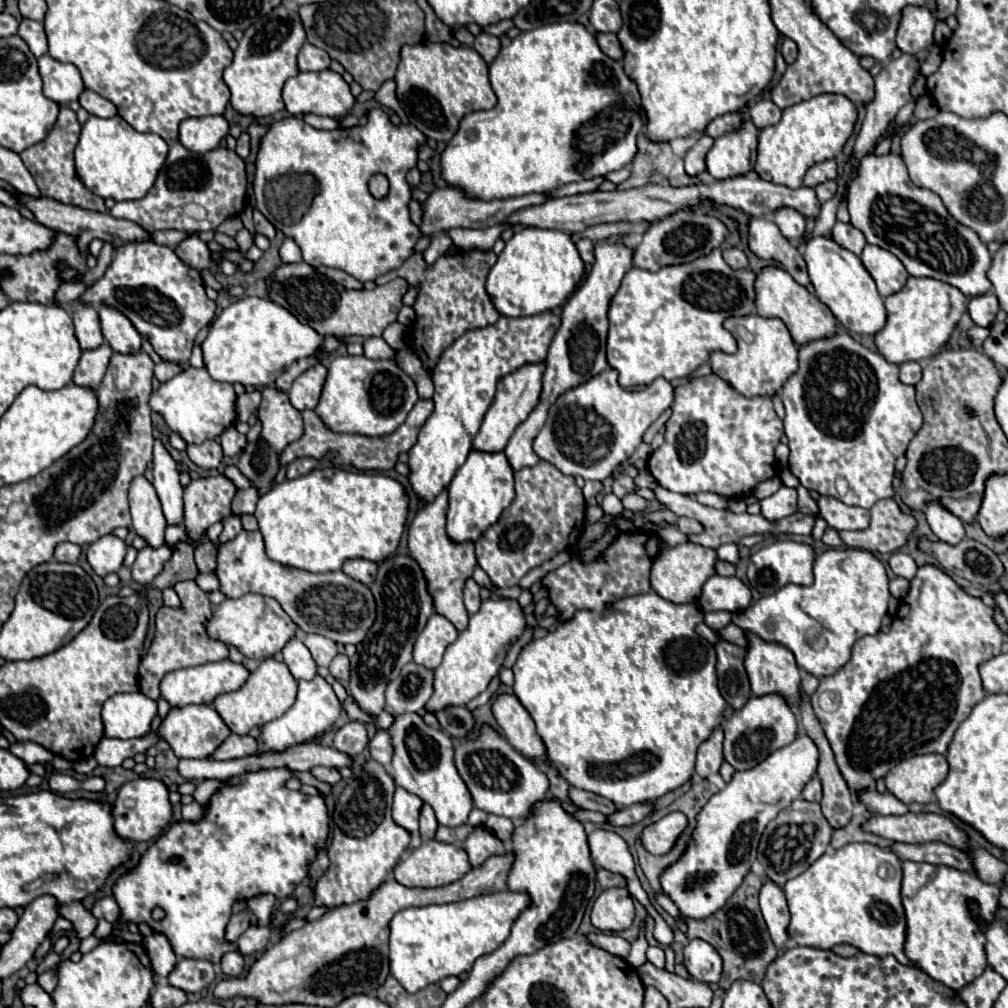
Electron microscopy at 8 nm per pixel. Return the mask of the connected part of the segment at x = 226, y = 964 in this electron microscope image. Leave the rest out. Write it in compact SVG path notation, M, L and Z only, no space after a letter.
M237 950L225 952L219 966L221 966L221 972L227 974L227 976L241 976L241 972L243 972L243 956L241 956L241 952L237 952Z

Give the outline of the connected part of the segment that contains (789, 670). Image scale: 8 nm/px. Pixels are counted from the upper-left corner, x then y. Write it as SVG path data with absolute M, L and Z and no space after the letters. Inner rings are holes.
M749 634L749 648L745 656L745 668L749 674L751 690L755 696L769 696L769 694L779 694L785 698L789 706L801 704L801 676L799 676L799 666L795 662L795 656L791 650L785 650L785 646L777 646L771 642L761 642L755 634ZM751 652L755 652L751 656Z

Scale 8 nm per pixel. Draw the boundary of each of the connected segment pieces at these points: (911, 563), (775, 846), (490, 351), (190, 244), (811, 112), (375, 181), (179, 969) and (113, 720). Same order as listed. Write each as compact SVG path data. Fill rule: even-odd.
M893 552L891 558L889 558L889 568L901 576L901 578L907 578L911 580L917 572L917 564L915 560L909 556L909 554L903 554L903 552Z
M799 798L793 800L789 808L785 808L781 814L777 814L775 820L769 822L757 848L757 860L765 868L767 878L783 888L787 880L803 874L817 858L825 854L831 836L833 836L833 828L829 826L829 822L825 822L825 816L821 814L821 806L817 802L807 802Z
M549 310L529 318L501 316L495 324L467 330L447 350L443 350L439 362L431 370L435 384L435 410L423 424L417 444L409 450L409 482L419 498L433 502L443 490L449 488L453 476L465 464L471 452L471 442L495 398L499 378L519 370L525 364L545 362L549 344L559 324L561 318Z
M191 236L187 238L185 242L177 244L175 248L175 254L189 266L193 266L195 270L205 270L209 266L213 266L211 258L209 258L209 248L205 242L201 242L197 236Z
M819 94L807 102L789 106L783 110L779 124L767 126L759 132L759 154L753 170L767 182L787 188L801 188L803 176L813 164L835 158L843 150L845 142L853 134L855 120L855 104L839 94Z
M382 174L374 175L370 179L368 187L371 194L377 199L384 198L389 191L389 186L382 186Z
M181 958L167 982L183 992L199 992L215 980L215 968L209 960Z
M141 692L113 694L103 704L103 726L107 738L143 738L151 732L151 720L157 714L157 702Z

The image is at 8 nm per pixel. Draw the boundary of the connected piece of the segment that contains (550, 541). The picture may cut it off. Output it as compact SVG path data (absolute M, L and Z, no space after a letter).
M541 460L537 466L515 472L515 500L501 514L499 522L475 542L477 562L497 588L511 588L533 568L575 546L585 526L583 520L583 492L577 488L573 476L565 476Z

